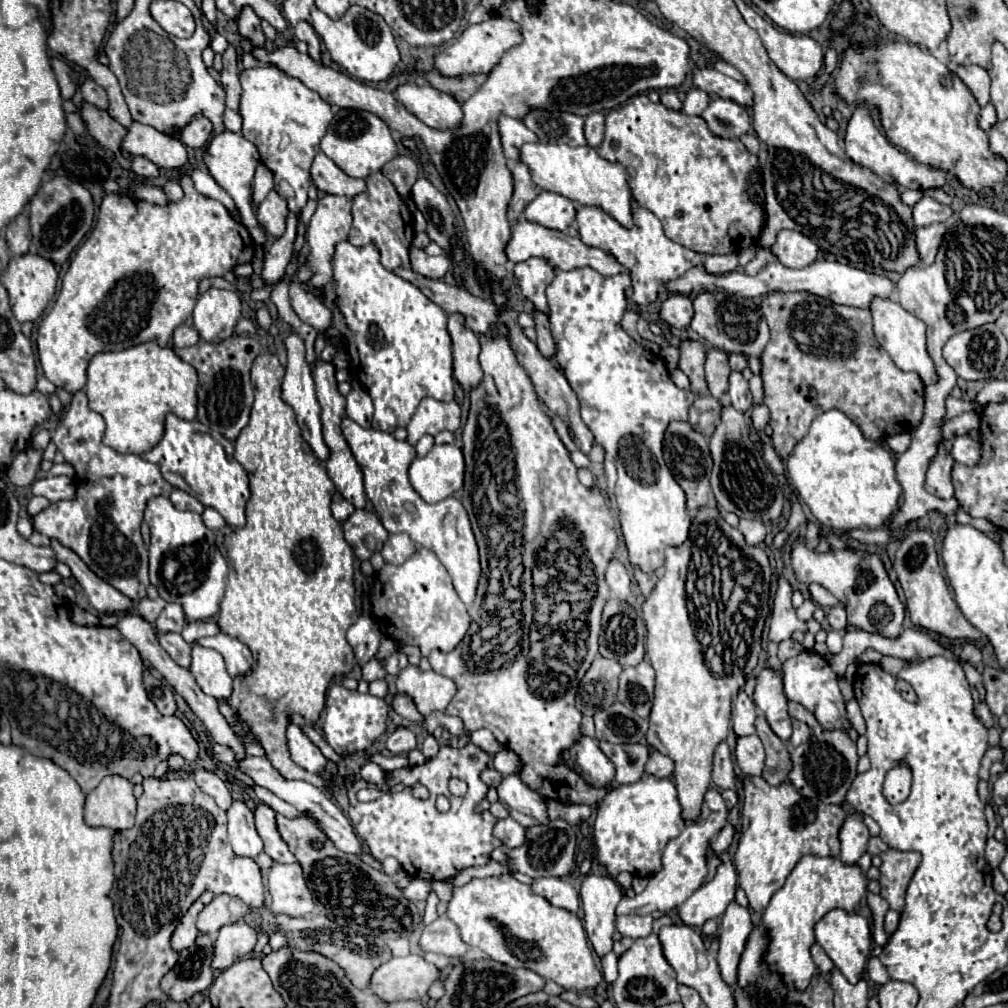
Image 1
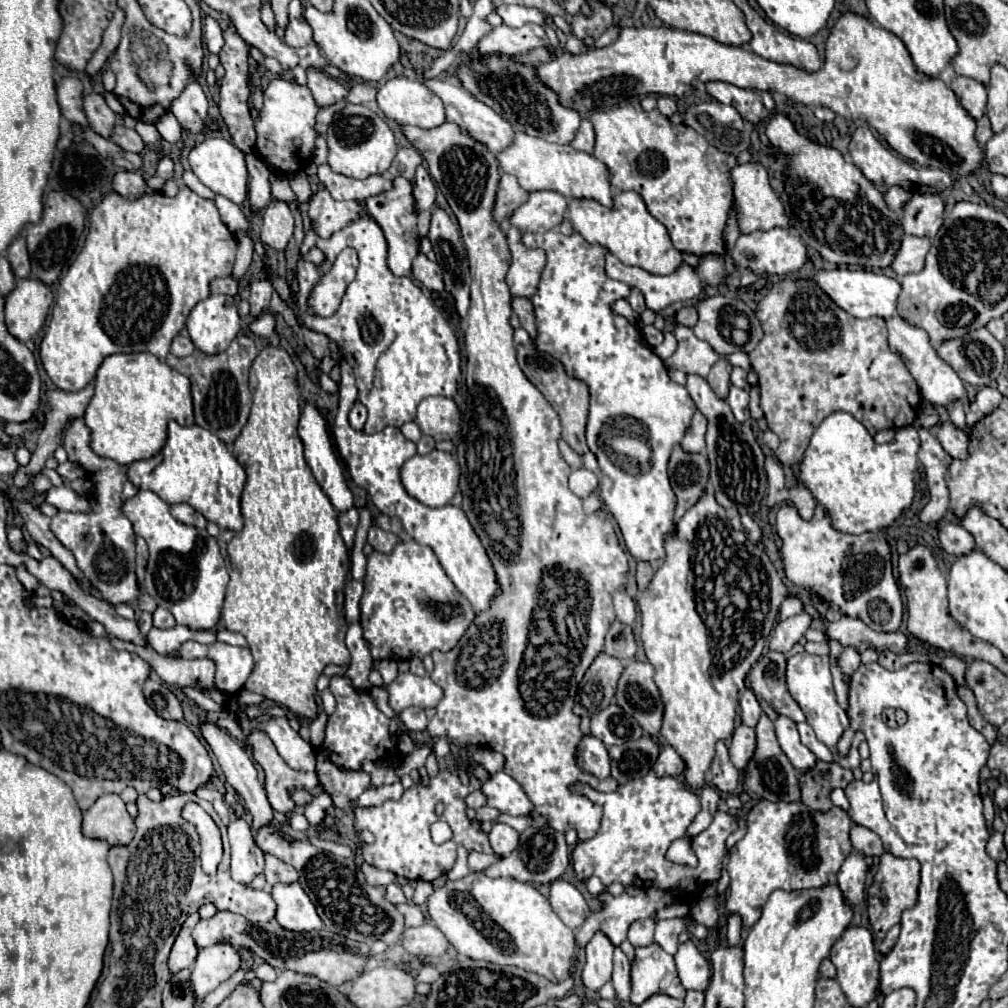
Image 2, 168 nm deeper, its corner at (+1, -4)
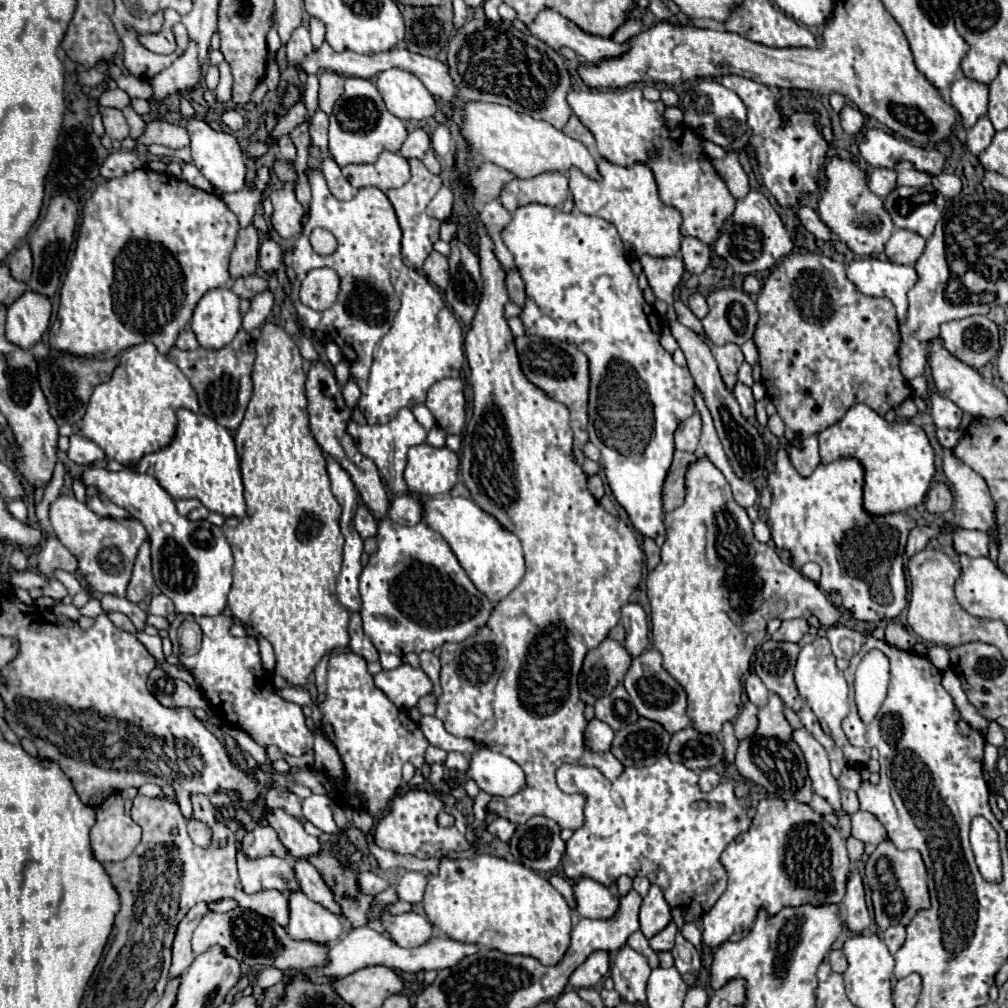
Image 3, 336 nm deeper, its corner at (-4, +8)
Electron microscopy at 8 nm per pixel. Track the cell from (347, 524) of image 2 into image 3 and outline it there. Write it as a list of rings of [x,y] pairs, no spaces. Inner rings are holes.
[[[361,504],[355,512],[355,518],[353,518],[353,524],[355,524],[355,530],[359,532],[359,536],[365,540],[369,536],[375,536],[377,534],[377,520],[373,518],[373,514],[369,512],[369,508],[365,504]]]

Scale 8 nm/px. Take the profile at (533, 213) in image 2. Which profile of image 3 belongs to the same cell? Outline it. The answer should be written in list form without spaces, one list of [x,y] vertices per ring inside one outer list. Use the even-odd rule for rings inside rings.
[[[545,172],[529,180],[513,180],[501,192],[501,204],[515,212],[523,204],[547,204],[547,206],[561,206],[569,198],[567,176],[561,172]]]

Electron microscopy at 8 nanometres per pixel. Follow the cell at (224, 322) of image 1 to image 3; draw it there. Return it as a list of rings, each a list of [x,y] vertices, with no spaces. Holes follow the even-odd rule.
[[[229,288],[209,290],[195,306],[191,330],[199,344],[209,350],[219,350],[229,344],[241,328],[239,296]]]

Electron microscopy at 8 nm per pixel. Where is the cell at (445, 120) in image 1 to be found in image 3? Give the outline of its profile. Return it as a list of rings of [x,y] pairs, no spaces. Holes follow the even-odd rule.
[[[391,68],[379,74],[377,90],[391,114],[401,120],[427,120],[435,116],[437,102],[425,84],[411,72]]]

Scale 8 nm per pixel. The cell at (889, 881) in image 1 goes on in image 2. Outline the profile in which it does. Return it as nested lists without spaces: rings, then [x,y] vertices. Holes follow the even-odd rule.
[[[882,854],[878,860],[878,868],[874,874],[874,882],[868,888],[868,916],[870,926],[874,932],[874,944],[878,946],[886,932],[900,922],[900,916],[904,910],[916,906],[918,902],[918,886],[920,886],[920,864],[918,860],[904,860],[896,858],[892,854]]]

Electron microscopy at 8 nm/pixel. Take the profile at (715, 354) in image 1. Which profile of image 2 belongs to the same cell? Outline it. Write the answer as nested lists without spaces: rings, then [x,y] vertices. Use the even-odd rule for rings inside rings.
[[[720,358],[720,360],[712,366],[712,370],[710,370],[710,374],[708,374],[708,382],[710,382],[714,394],[716,394],[720,400],[724,400],[724,398],[728,396],[730,372],[732,372],[732,364],[730,364],[726,358]]]

